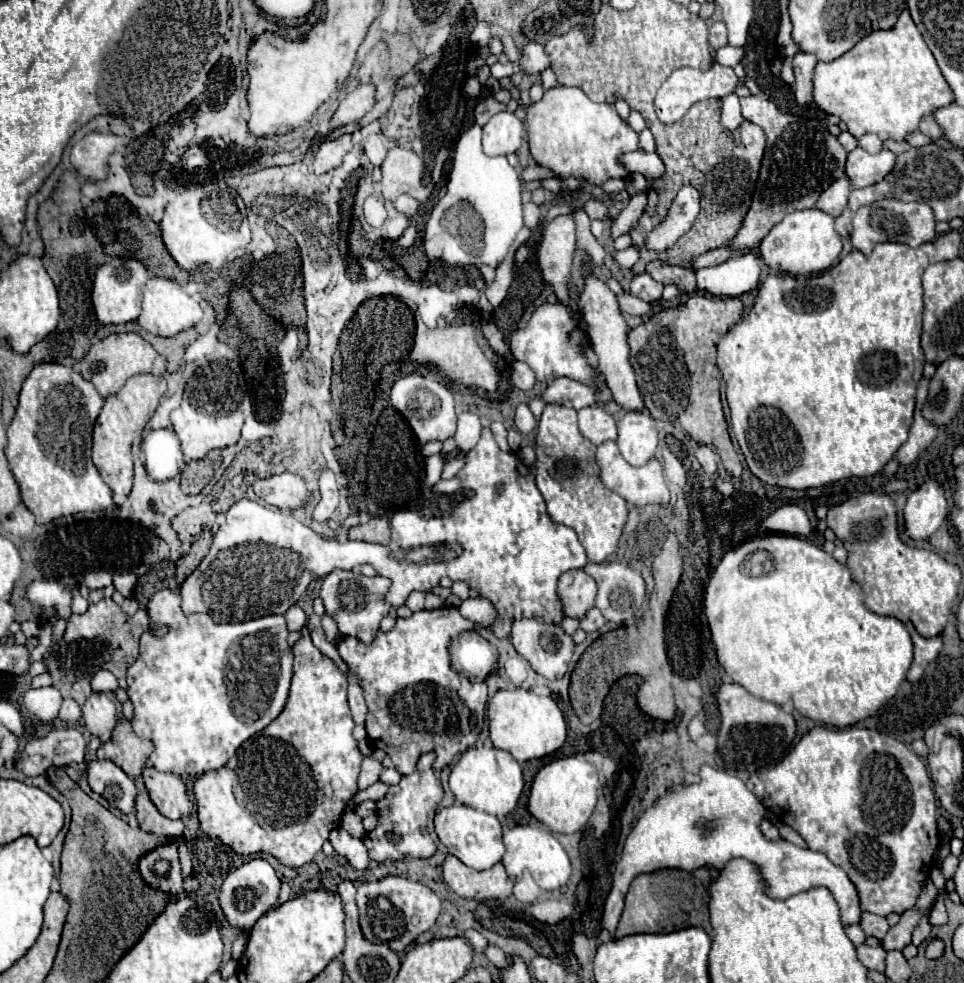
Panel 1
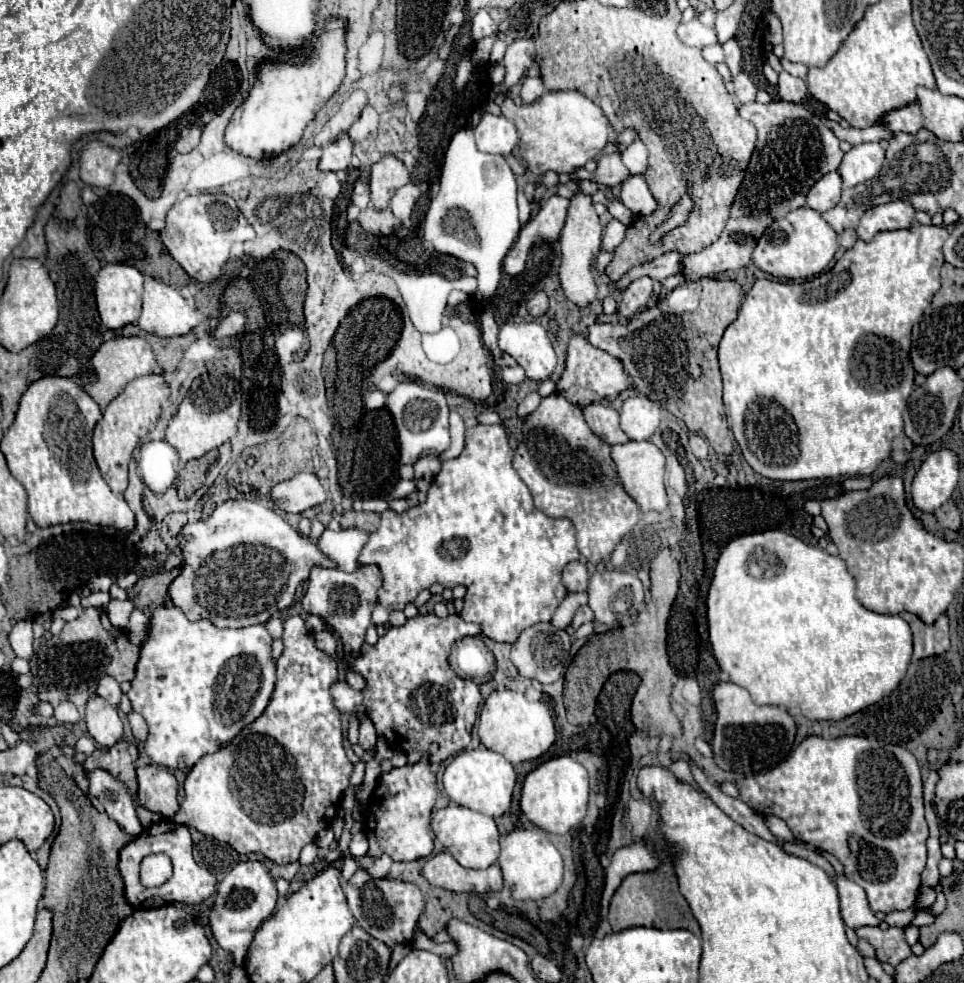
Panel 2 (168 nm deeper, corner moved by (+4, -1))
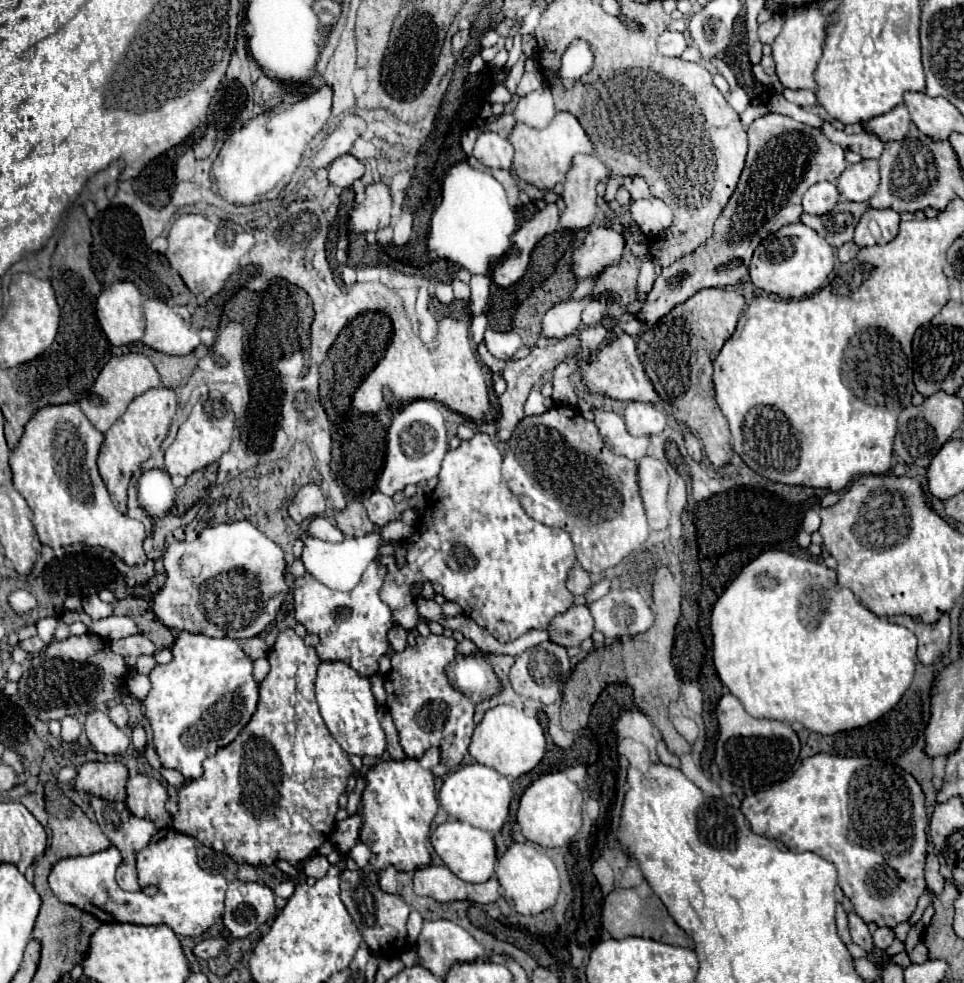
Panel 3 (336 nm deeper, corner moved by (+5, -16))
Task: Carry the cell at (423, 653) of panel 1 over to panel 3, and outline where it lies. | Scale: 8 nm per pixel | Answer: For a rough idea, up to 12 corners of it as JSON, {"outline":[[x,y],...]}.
{"outline":[[417,636],[393,654],[387,706],[405,754],[441,748],[461,764],[473,702],[445,668],[453,638]]}

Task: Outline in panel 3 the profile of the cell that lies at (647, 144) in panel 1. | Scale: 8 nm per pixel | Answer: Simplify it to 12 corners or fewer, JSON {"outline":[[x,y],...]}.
{"outline":[[627,176],[625,188],[633,200],[651,196],[647,182],[639,176]]}

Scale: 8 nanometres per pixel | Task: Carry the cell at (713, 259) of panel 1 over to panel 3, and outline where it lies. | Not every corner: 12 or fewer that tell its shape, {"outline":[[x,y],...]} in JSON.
{"outline":[[601,302],[585,306],[581,324],[595,326],[607,314],[607,306]]}

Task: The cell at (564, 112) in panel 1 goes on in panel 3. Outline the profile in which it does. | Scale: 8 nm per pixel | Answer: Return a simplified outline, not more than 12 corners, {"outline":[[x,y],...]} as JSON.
{"outline":[[557,112],[543,130],[517,124],[513,172],[551,190],[575,154],[593,154],[579,120]]}

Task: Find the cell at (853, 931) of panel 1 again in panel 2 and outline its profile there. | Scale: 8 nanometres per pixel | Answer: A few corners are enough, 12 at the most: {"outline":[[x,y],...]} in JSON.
{"outline":[[858,927],[880,961],[898,965],[912,955],[902,927]]}

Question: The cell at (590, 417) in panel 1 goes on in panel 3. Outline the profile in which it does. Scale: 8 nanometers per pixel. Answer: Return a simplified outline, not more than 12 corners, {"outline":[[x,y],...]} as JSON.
{"outline":[[595,410],[593,420],[605,446],[641,460],[649,436],[631,436],[623,416]]}

